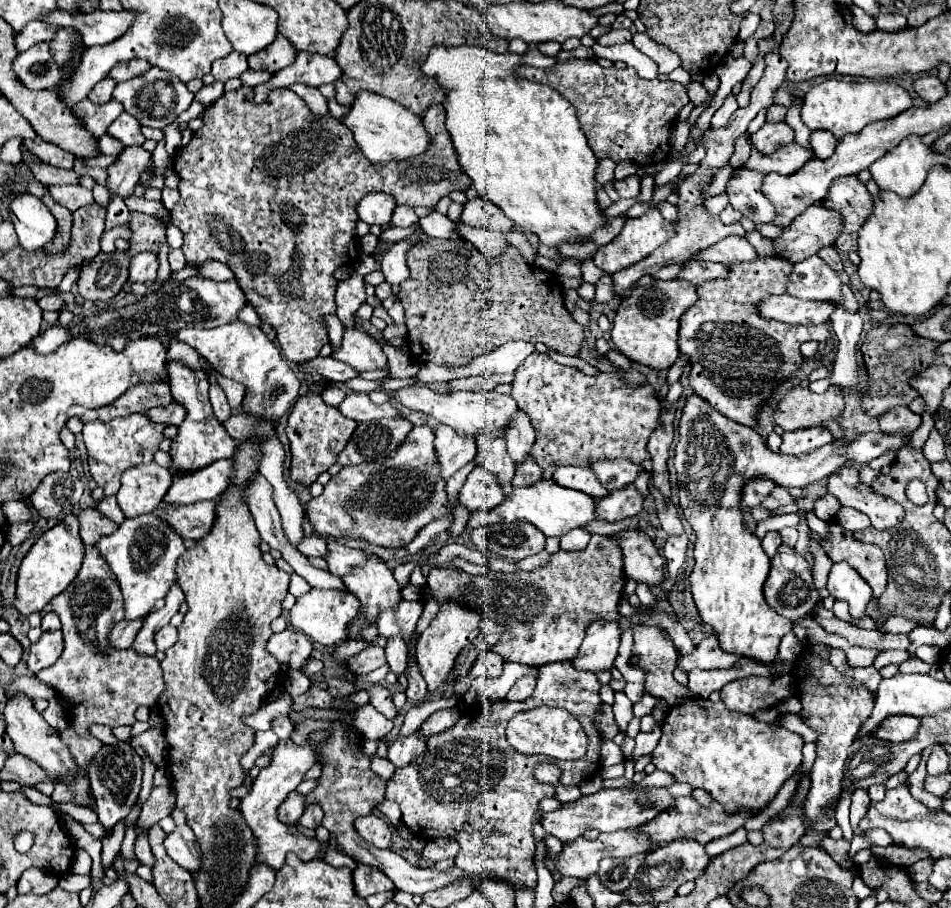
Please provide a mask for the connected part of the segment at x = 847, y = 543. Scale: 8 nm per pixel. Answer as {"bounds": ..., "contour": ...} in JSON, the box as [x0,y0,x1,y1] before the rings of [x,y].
{"bounds":[823,521,887,597],"contour":[[[831,521],[831,539],[829,543],[823,543],[823,547],[831,561],[849,563],[871,585],[873,595],[881,597],[887,587],[887,567],[885,557],[879,553],[881,549],[877,545],[853,539],[851,531]]]}

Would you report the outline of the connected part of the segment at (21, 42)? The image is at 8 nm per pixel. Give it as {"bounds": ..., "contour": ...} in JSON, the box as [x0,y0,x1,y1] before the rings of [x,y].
{"bounds":[15,21,59,51],"contour":[[[31,21],[29,25],[25,25],[25,29],[19,35],[15,35],[17,49],[25,51],[39,41],[51,41],[57,31],[59,31],[57,25],[49,25],[45,21]]]}

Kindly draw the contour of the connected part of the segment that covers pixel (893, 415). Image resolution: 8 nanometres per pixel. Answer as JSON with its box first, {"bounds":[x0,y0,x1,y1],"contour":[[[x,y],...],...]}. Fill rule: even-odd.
{"bounds":[879,407,923,435],"contour":[[[897,407],[883,413],[879,417],[879,423],[881,423],[881,431],[887,435],[909,435],[921,427],[923,419],[921,415],[909,411],[907,407]]]}

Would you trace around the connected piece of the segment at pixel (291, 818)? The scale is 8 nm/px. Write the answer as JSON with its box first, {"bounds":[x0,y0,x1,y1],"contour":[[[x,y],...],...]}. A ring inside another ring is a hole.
{"bounds":[277,791,305,825],"contour":[[[291,791],[287,795],[287,799],[277,809],[279,821],[285,823],[285,825],[295,825],[299,821],[299,817],[301,817],[303,809],[305,809],[305,797],[299,791]]]}

